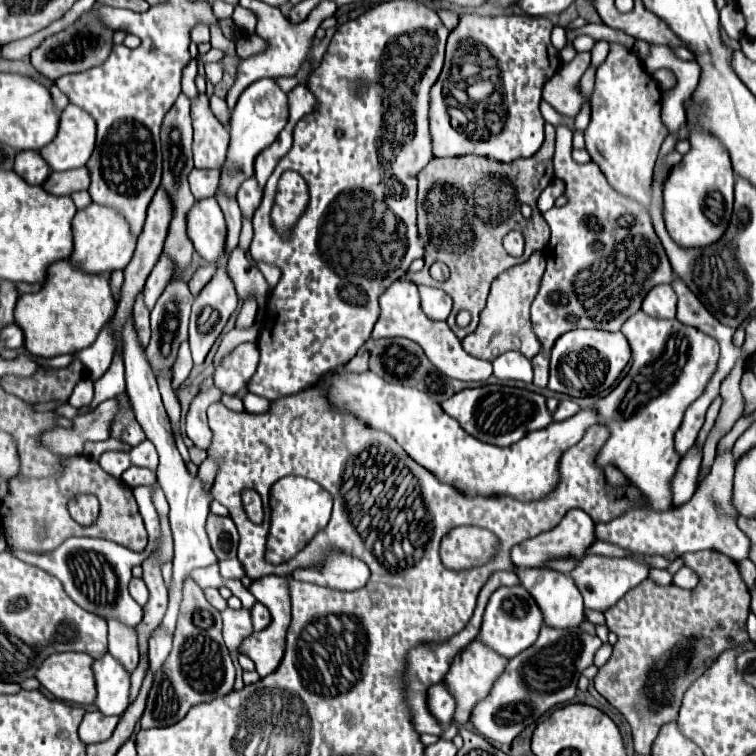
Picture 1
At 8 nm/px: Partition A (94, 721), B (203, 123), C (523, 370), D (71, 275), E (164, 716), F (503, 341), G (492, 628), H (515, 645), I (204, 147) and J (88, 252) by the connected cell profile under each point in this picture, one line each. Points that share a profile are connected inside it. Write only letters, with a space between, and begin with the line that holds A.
A
B I
C
D
E
F
G H
J

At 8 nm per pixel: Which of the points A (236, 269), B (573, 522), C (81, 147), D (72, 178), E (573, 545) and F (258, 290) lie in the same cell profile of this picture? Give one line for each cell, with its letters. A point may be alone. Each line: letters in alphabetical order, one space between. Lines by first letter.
A F
B E
C
D

